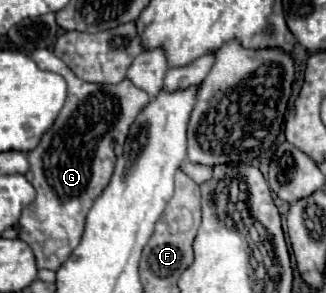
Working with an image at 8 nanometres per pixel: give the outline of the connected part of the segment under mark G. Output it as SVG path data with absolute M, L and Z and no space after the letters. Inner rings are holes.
M36 49L32 59L42 71L52 71L64 77L68 99L54 125L42 135L38 147L28 153L30 169L26 179L34 185L36 199L22 211L16 227L18 239L32 247L36 267L56 271L78 245L84 233L86 213L112 177L116 163L114 139L126 139L128 129L138 113L150 103L150 97L128 79L118 85L86 83L78 79L50 49Z

